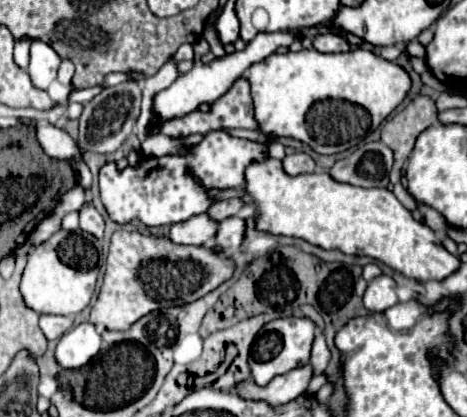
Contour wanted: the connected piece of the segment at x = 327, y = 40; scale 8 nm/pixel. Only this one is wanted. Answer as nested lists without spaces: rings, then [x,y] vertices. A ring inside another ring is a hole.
[[[317,35],[313,39],[313,47],[321,53],[337,53],[337,51],[349,51],[351,49],[351,45],[339,35]]]

